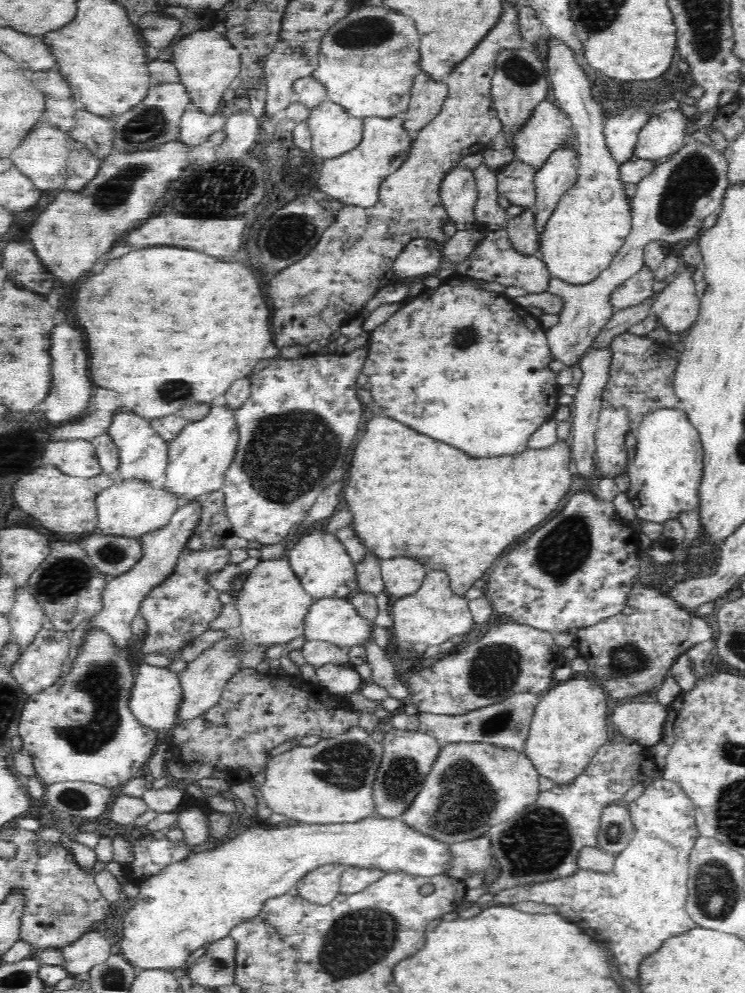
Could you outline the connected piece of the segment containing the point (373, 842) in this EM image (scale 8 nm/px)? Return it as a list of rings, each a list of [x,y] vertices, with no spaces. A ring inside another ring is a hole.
[[[367,816],[356,822],[310,824],[288,821],[275,828],[257,826],[214,850],[190,854],[185,859],[163,866],[154,874],[140,878],[134,906],[122,918],[124,939],[120,949],[136,970],[171,971],[175,968],[187,968],[192,952],[228,936],[230,927],[255,915],[264,900],[288,893],[306,871],[317,866],[336,863],[382,871],[400,871],[415,877],[430,878],[446,875],[453,868],[453,860],[450,844],[414,829],[400,818]]]

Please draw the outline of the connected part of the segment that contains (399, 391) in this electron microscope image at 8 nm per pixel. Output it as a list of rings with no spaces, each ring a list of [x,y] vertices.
[[[459,275],[448,280],[443,280],[442,286],[432,292],[424,292],[420,297],[404,302],[386,322],[376,326],[370,331],[370,343],[367,344],[367,353],[361,364],[360,372],[368,376],[371,403],[377,408],[378,413],[393,418],[419,433],[432,436],[442,442],[448,442],[459,450],[466,450],[467,454],[474,454],[480,458],[490,458],[504,454],[520,454],[526,450],[528,438],[536,432],[546,420],[550,419],[558,408],[560,386],[556,384],[557,365],[550,349],[546,344],[545,329],[527,307],[515,303],[504,294],[496,293],[488,288],[480,288],[472,277]]]

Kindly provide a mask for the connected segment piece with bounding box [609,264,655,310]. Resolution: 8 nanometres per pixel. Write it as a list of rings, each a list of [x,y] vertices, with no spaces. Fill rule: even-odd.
[[[646,264],[637,273],[614,287],[610,293],[610,304],[614,310],[636,306],[653,295],[653,270]]]

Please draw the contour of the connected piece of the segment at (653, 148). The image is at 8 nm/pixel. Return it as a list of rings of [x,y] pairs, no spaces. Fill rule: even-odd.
[[[676,110],[652,115],[637,134],[634,158],[663,160],[671,155],[687,138],[687,119]]]

